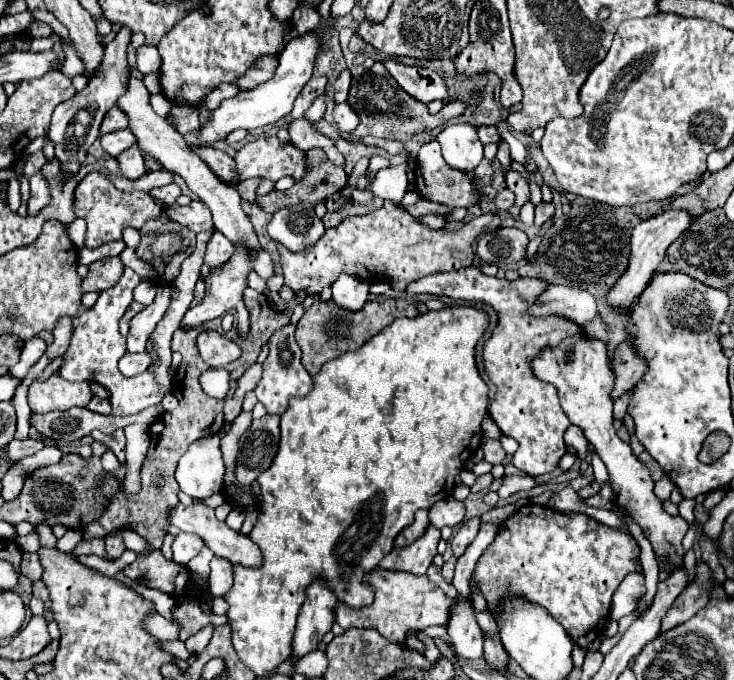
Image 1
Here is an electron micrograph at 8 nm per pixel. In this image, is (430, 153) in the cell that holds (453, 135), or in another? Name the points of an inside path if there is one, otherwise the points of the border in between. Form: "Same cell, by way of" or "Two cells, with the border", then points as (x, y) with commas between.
Two cells, with the border (436, 139), (440, 143), (441, 153), (444, 157), (444, 160), (446, 161), (446, 164), (448, 164), (450, 168), (460, 170), (460, 172), (467, 173)

